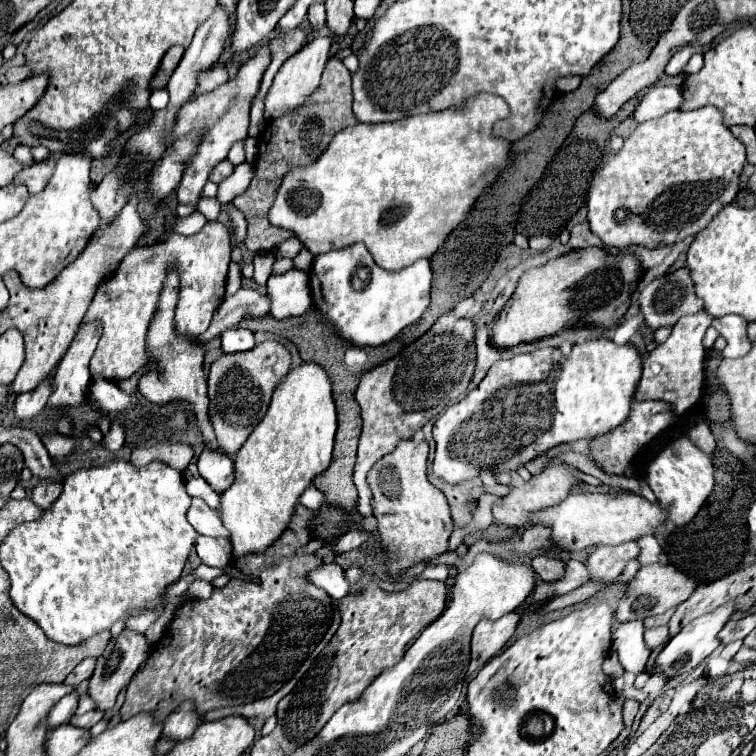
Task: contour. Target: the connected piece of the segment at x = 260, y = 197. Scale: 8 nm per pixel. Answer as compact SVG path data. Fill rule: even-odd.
M330 58L324 68L320 86L306 98L306 102L280 118L268 120L264 130L260 132L260 138L258 138L260 152L258 152L258 160L254 162L254 178L250 182L248 190L232 200L232 204L244 214L244 218L248 222L248 234L244 240L248 250L270 252L280 242L284 242L286 238L292 236L292 232L272 226L266 218L266 214L276 198L276 190L280 186L282 176L292 166L314 162L322 154L324 146L328 146L328 142L332 140L332 134L336 134L344 126L352 126L352 124L356 124L356 118L352 112L350 72L340 60Z

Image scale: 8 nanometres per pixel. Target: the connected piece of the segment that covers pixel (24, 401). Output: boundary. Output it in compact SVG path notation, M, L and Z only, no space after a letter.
M44 380L36 390L28 392L28 394L20 394L16 398L14 414L18 420L30 420L42 412L44 402L48 400L48 382L50 380Z

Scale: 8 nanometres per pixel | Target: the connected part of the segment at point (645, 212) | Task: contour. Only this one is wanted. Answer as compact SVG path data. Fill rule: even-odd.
M704 106L692 112L668 112L662 118L636 124L630 136L624 138L620 152L608 152L602 166L596 170L588 192L588 222L590 230L608 248L628 248L632 244L656 248L672 246L686 236L698 234L708 222L734 200L738 192L738 176L746 164L746 150L730 130L722 124L720 112L714 106Z

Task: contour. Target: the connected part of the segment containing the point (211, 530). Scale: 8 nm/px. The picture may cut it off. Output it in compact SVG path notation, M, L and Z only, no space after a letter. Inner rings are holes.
M192 498L190 510L188 510L188 522L198 530L198 534L204 536L228 536L228 532L224 530L220 516L216 510L208 508L204 500L200 498Z

